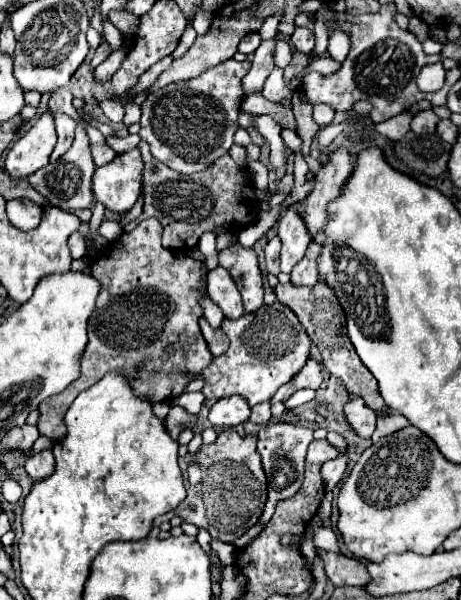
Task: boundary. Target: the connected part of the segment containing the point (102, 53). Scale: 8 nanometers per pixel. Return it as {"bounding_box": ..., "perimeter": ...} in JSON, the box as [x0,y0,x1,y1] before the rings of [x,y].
{"bounding_box":[90,41,112,69],"perimeter":[[[102,41],[100,43],[100,47],[96,49],[96,53],[94,53],[94,57],[92,57],[92,61],[90,61],[90,69],[96,69],[104,59],[108,59],[108,55],[112,53],[112,47],[106,43],[106,41]]]}

